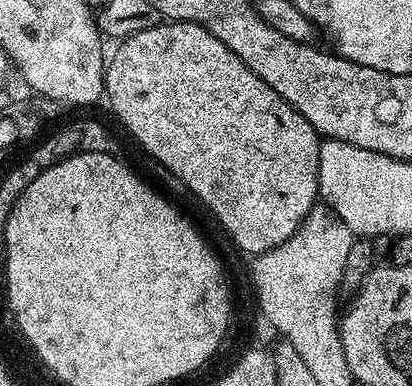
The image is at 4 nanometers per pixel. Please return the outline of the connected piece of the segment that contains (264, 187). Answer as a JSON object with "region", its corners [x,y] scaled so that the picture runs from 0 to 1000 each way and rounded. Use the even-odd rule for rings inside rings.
{"region":[[[398,54],[371,73],[352,73],[352,83],[333,83],[323,93],[296,101],[286,111],[279,142],[267,142],[255,171],[255,254],[269,262],[269,285],[289,303],[289,316],[417,451],[437,461],[507,541],[522,552],[522,565],[551,593],[551,606],[607,663],[626,663],[692,632],[701,611],[721,601],[721,591],[740,570],[740,560],[769,528],[774,513],[774,370],[779,350],[755,329],[750,311],[731,301],[697,267],[689,254],[672,249],[633,197],[624,197],[592,161],[561,132],[553,119],[536,114],[517,83],[507,83],[481,57]]]}

